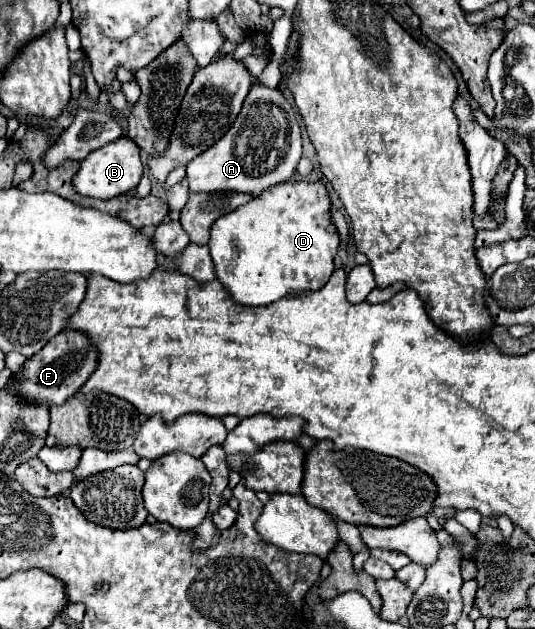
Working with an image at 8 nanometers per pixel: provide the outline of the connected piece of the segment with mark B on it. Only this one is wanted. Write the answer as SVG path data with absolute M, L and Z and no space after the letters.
M119 137L117 141L89 153L85 161L81 161L81 167L73 177L73 189L83 197L113 199L117 195L135 189L141 181L141 175L143 175L143 163L139 159L139 147L129 137Z

